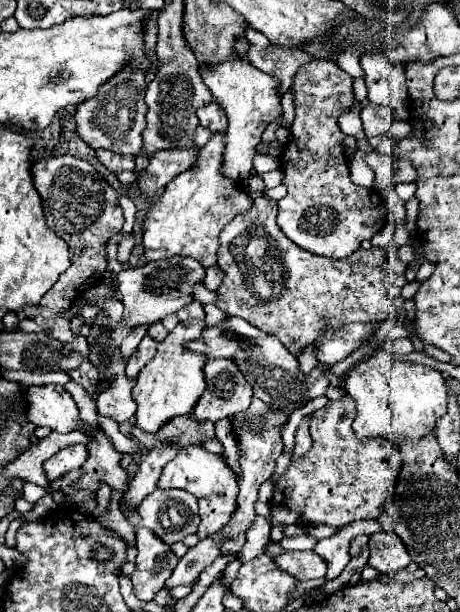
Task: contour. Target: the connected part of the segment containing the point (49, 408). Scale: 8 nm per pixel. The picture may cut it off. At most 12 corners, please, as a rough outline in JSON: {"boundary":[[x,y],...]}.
{"boundary":[[60,384],[24,388],[28,422],[80,430],[78,406]]}

